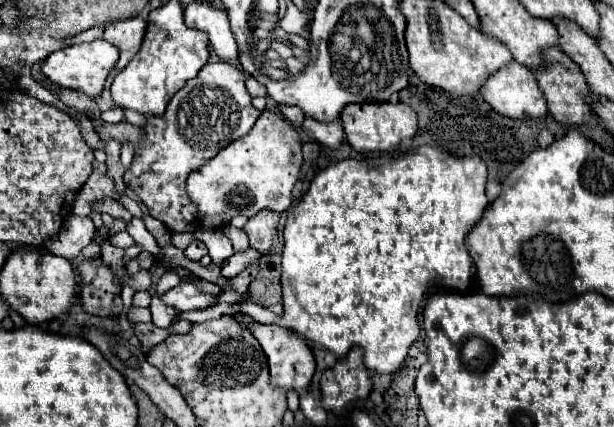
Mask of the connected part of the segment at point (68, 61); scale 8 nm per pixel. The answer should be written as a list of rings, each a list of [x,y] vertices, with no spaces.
[[[96,39],[92,43],[70,45],[70,47],[64,47],[60,51],[50,53],[44,59],[42,71],[44,71],[46,79],[52,81],[54,85],[78,89],[78,91],[82,91],[82,93],[86,93],[86,95],[90,95],[90,97],[96,99],[100,95],[102,87],[104,87],[104,81],[106,81],[108,73],[116,67],[118,55],[120,55],[120,49],[116,49],[116,45],[108,43],[106,39]]]

